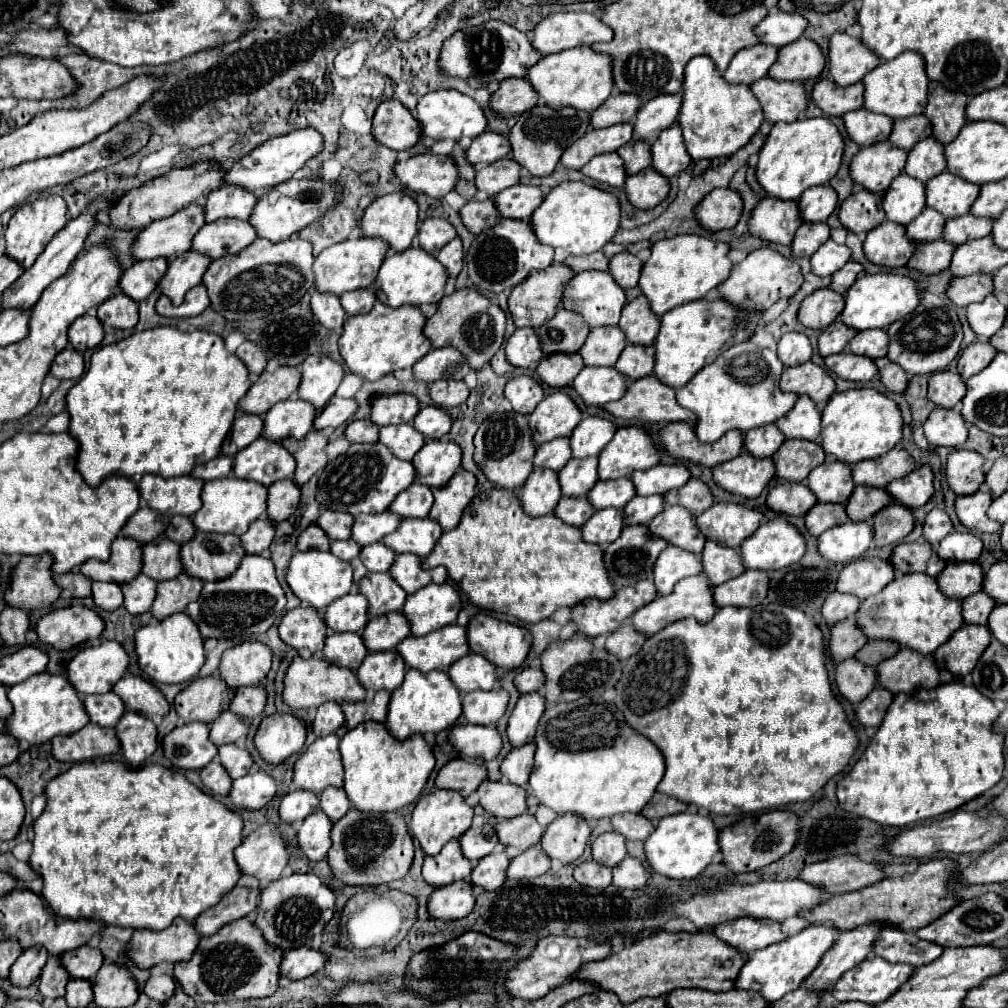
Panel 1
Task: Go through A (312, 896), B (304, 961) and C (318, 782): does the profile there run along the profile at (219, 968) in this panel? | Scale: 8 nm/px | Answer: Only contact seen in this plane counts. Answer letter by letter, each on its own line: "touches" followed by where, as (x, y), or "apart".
A: touches (266, 940)
B: touches (279, 965)
C: apart

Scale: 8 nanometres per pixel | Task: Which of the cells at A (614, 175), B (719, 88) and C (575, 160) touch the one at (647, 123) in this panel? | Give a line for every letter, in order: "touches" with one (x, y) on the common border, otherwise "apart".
A: apart
B: touches (679, 108)
C: touches (632, 129)

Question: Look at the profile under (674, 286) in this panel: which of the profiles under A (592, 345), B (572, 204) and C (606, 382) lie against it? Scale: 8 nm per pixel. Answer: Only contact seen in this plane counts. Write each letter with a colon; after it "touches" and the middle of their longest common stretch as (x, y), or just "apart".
A: apart
B: apart
C: apart

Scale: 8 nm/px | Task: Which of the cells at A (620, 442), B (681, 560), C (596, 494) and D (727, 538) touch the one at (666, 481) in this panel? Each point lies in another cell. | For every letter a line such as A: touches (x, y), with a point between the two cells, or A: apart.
A: touches (642, 469)
B: apart
C: touches (633, 485)
D: apart

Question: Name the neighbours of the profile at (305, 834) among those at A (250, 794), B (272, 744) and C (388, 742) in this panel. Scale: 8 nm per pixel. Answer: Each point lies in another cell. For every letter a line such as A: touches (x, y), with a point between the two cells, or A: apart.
A: apart
B: apart
C: apart

